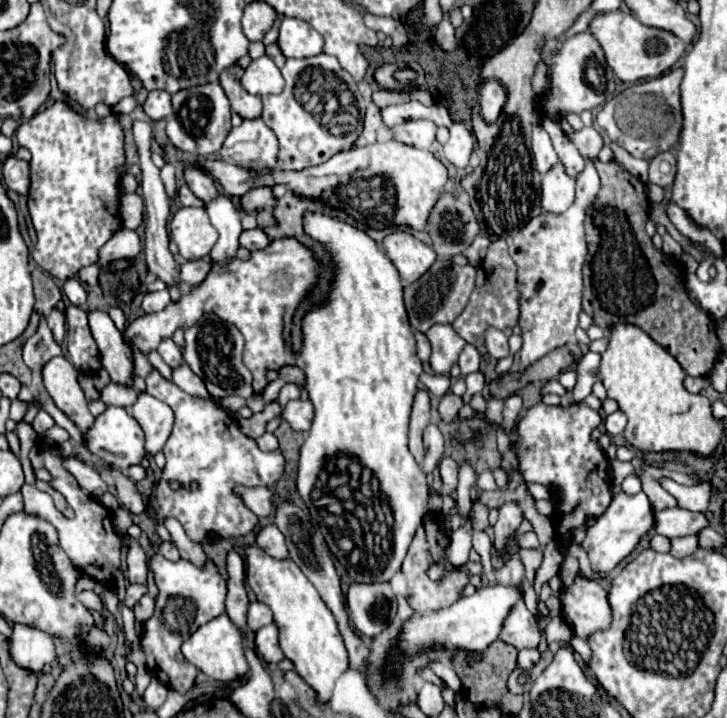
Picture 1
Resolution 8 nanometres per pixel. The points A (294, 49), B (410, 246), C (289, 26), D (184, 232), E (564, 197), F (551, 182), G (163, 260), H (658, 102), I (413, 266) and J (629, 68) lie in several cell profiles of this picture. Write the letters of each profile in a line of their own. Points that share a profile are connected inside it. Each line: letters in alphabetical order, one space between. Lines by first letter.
A C
B I
D
E F
G
H
J

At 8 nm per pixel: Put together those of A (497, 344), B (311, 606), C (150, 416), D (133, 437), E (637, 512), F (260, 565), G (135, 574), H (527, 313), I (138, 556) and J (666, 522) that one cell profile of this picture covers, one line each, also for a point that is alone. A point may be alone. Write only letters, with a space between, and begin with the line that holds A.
A
B F
C
D
E
G I
H
J

